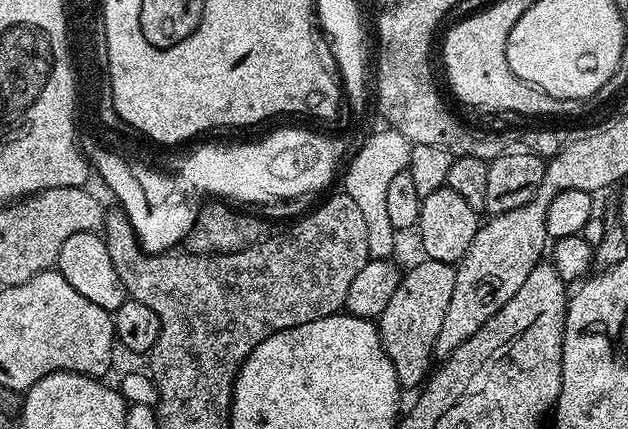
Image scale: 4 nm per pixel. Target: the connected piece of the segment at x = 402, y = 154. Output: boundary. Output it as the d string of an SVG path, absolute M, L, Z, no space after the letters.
M391 129L376 131L356 151L348 172L344 175L343 194L350 197L350 201L358 204L362 218L366 220L366 241L368 253L373 259L387 259L396 247L398 232L390 225L390 216L386 209L386 193L390 189L390 181L398 177L398 173L409 170L413 144L408 142L402 133Z

